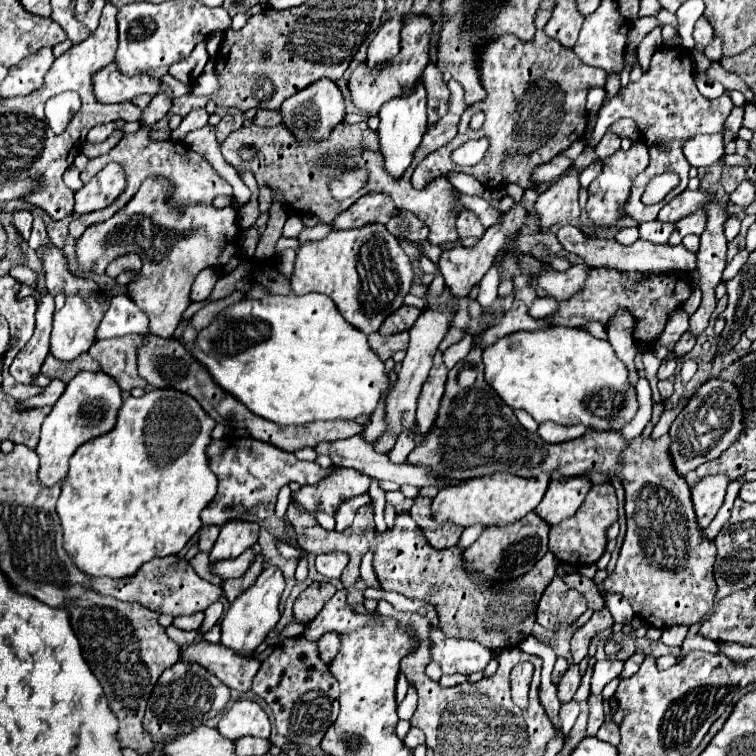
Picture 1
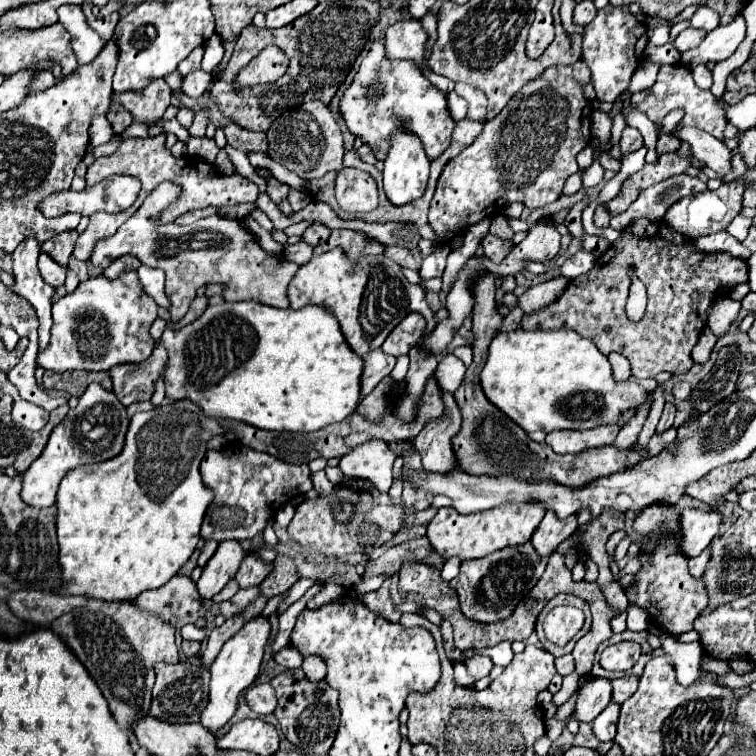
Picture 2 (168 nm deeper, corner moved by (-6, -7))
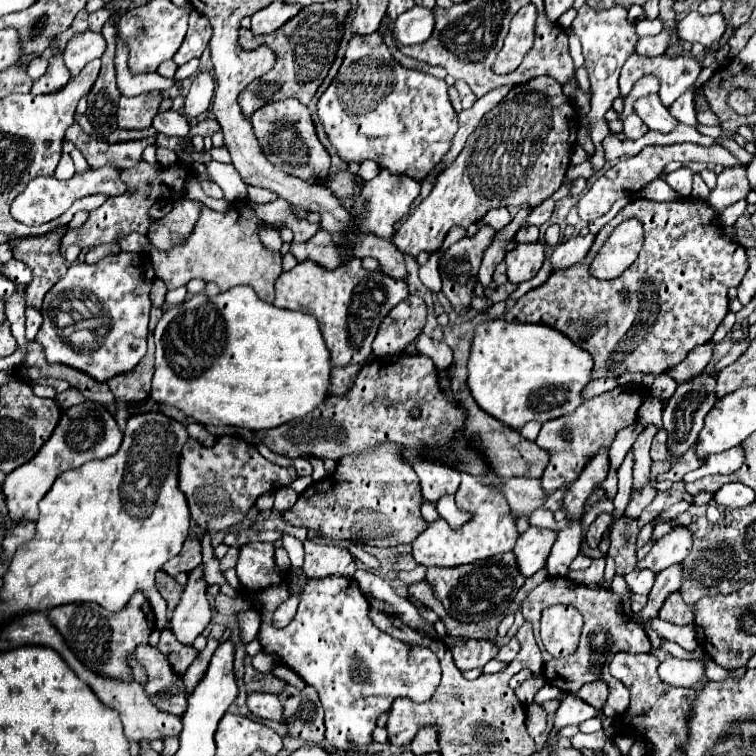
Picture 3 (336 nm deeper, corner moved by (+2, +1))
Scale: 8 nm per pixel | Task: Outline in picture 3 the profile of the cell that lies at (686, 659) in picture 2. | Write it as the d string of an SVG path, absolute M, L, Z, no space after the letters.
M670 657L658 667L658 675L678 687L696 687L704 679L704 665L700 661L684 661Z

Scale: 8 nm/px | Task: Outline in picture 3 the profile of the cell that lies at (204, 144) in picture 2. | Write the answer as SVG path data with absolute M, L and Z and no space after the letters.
M164 111L164 113L158 113L152 127L162 133L162 135L168 135L168 137L186 137L188 131L190 131L190 123L184 115L178 115L174 111Z

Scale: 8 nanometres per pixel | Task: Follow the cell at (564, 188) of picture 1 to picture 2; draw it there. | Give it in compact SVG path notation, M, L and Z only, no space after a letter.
M544 215L526 235L526 239L516 245L508 257L499 265L492 263L484 255L482 249L482 239L480 239L478 251L475 256L480 257L484 261L484 266L488 271L492 271L494 275L514 275L516 271L522 269L524 261L546 261L552 259L558 251L560 251L560 233L556 229L556 223L552 219L552 215Z

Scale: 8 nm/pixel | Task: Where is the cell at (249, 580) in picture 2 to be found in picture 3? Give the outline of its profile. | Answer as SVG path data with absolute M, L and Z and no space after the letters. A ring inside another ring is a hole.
M246 543L240 547L236 573L240 579L240 589L244 597L260 611L262 623L258 631L258 641L262 645L264 653L276 655L282 665L292 667L296 675L304 679L306 685L314 687L320 695L320 701L326 709L326 741L340 749L340 751L352 751L360 747L368 747L372 743L372 731L376 727L376 719L382 711L388 711L392 701L396 697L409 697L417 703L428 701L438 683L440 683L440 663L438 657L426 649L426 647L408 647L398 639L392 639L390 635L382 633L368 617L368 599L362 595L356 579L332 575L322 579L306 579L302 591L300 591L300 603L296 617L284 627L276 629L272 627L272 613L274 609L286 601L290 595L290 583L288 583L288 571L280 571L274 565L274 543ZM272 587L270 597L262 597L262 593ZM338 587L342 587L338 591Z

